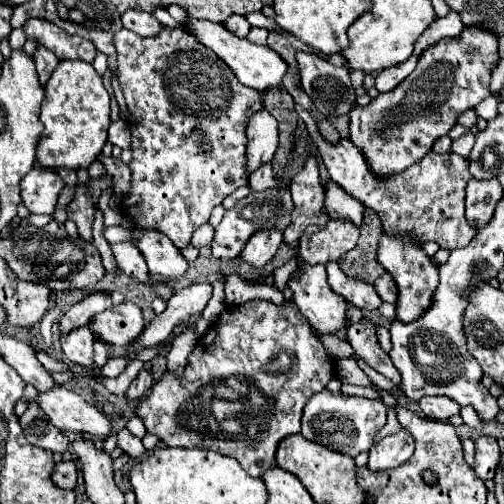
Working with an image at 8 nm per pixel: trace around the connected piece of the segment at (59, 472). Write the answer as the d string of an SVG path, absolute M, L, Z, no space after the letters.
M61 461L53 469L53 483L63 489L73 489L77 483L77 465L75 461Z

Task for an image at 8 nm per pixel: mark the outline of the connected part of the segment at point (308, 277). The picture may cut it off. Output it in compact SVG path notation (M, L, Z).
M301 263L297 267L295 273L291 273L287 287L293 291L293 303L297 305L297 309L309 319L311 329L315 333L335 333L339 327L345 327L345 309L347 303L341 295L337 295L329 283L327 283L327 273L325 273L325 265L307 265Z

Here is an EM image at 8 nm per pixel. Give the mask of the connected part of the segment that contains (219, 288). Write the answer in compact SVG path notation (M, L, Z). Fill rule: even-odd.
M220 279L213 284L213 296L202 313L203 318L210 322L215 321L226 307L224 303L224 283L225 280Z

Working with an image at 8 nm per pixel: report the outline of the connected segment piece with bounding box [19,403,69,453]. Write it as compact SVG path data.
M29 403L23 417L19 417L19 423L23 427L25 439L29 439L33 445L65 453L69 447L69 439L61 429L55 429L51 421L45 417L43 409L35 403Z

